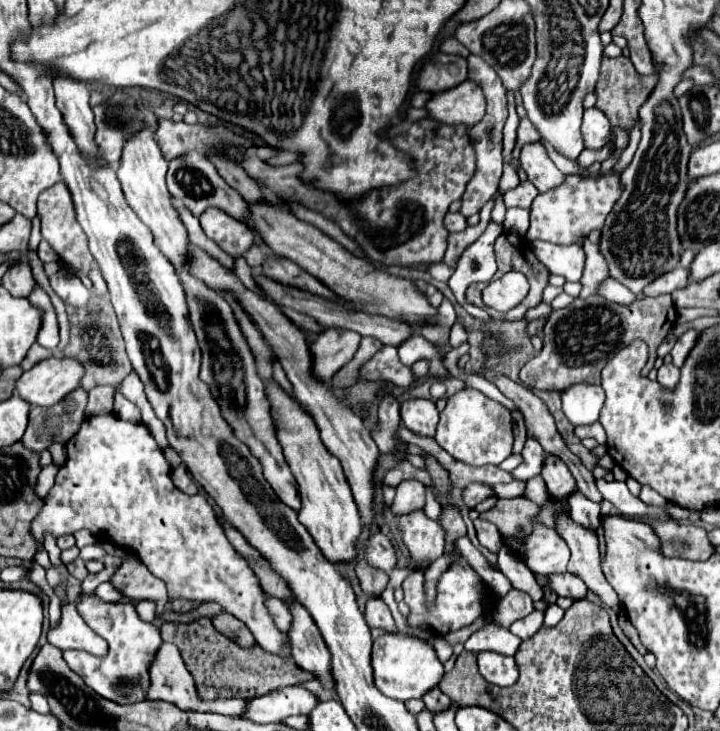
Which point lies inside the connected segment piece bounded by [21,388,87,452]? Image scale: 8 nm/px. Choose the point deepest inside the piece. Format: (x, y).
(56, 424)

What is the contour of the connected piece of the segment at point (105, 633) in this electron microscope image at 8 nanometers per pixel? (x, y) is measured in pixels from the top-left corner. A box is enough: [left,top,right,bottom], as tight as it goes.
[63,556,161,704]

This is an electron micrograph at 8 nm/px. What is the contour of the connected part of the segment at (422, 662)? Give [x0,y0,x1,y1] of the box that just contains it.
[373,634,445,700]

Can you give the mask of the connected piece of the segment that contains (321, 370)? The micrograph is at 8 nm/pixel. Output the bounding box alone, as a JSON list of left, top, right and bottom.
[311,328,361,382]

